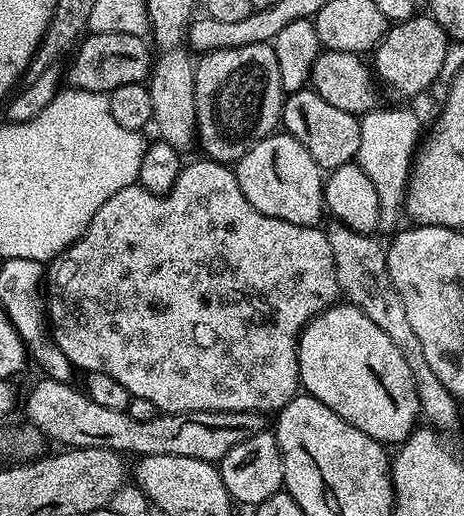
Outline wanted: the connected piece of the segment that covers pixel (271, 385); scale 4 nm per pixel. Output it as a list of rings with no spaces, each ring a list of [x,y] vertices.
[[[200,157],[197,163],[192,163],[189,167],[187,164],[187,166],[181,170],[178,181],[174,181],[174,185],[165,195],[155,195],[139,185],[133,185],[122,189],[118,193],[114,193],[114,197],[110,197],[110,201],[106,201],[102,205],[102,209],[98,209],[98,213],[94,213],[94,217],[90,221],[86,233],[82,233],[82,237],[78,237],[78,241],[71,243],[61,255],[57,255],[46,267],[46,318],[50,324],[50,334],[53,341],[58,345],[58,349],[62,349],[62,353],[66,353],[66,357],[72,362],[73,368],[79,369],[79,367],[81,367],[81,372],[84,373],[90,371],[106,373],[106,377],[114,377],[114,381],[120,382],[121,385],[126,385],[126,389],[131,398],[154,401],[157,412],[170,415],[174,413],[186,413],[187,411],[280,412],[301,390],[298,353],[296,352],[296,346],[300,344],[301,331],[304,330],[304,326],[306,326],[313,317],[321,315],[325,309],[333,306],[340,298],[340,287],[336,283],[336,270],[334,269],[334,261],[330,253],[330,241],[328,240],[327,234],[325,234],[319,226],[303,227],[302,225],[290,225],[290,221],[278,221],[278,217],[266,217],[266,213],[258,213],[258,209],[254,209],[250,205],[250,201],[246,201],[246,197],[242,193],[242,189],[236,180],[235,170],[233,170],[229,164],[215,163],[213,159],[207,157]]]

